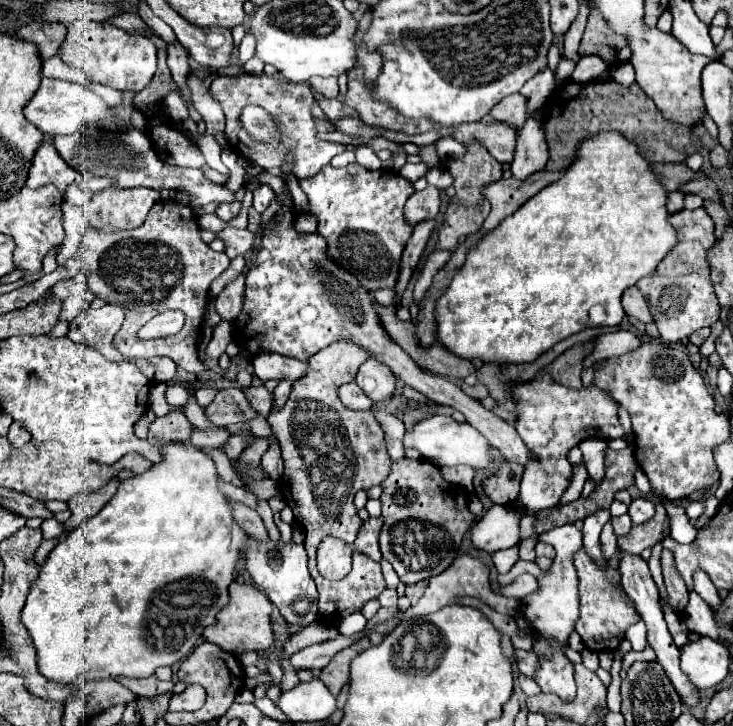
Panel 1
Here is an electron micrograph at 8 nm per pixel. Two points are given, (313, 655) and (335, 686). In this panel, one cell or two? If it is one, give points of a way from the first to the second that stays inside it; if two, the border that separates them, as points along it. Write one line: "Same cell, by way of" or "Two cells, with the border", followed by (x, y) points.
Two cells, with the border (316, 672), (322, 671), (322, 668), (328, 666), (332, 658), (340, 650), (351, 646), (355, 641), (363, 638), (371, 631)

